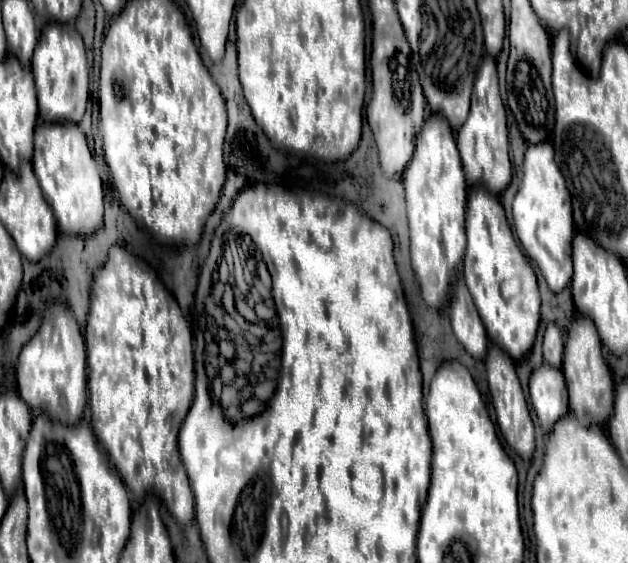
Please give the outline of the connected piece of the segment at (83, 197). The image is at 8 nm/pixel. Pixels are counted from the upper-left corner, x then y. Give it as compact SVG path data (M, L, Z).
M40 121L34 131L32 167L62 233L90 237L102 227L104 185L78 125L52 125L50 129L50 123Z

